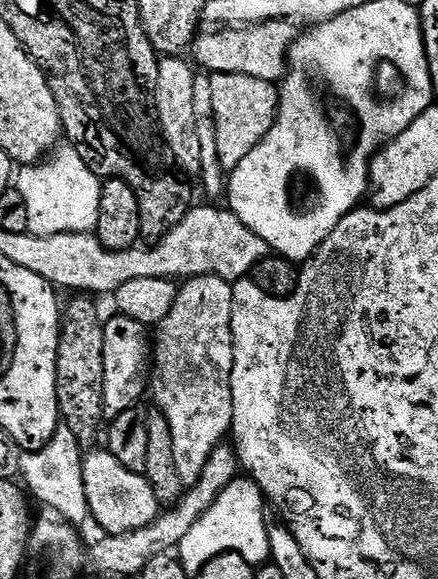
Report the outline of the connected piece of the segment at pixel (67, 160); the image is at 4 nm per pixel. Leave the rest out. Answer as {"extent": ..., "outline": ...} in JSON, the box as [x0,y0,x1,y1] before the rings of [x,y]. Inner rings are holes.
{"extent":[17,143,102,237],"outline":[[[62,143],[37,165],[21,170],[17,188],[28,202],[28,227],[38,237],[61,233],[94,233],[100,211],[102,181],[80,159],[74,146]]]}

